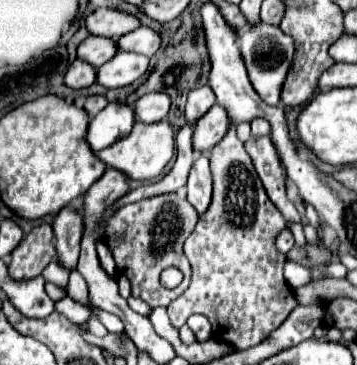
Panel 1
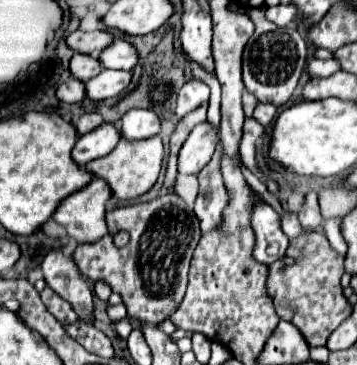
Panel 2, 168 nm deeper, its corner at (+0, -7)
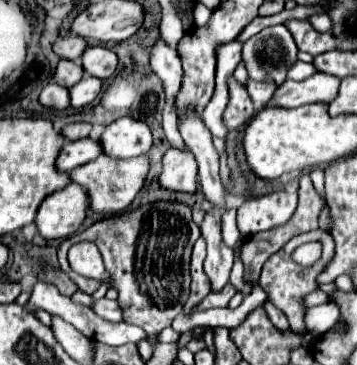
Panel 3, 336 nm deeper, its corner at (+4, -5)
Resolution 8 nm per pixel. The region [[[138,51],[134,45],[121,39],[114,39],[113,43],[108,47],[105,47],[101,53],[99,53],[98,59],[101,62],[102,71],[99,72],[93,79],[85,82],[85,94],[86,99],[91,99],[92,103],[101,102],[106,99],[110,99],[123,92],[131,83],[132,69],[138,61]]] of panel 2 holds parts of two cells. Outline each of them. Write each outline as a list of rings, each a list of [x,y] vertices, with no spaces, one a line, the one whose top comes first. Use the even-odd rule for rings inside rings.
[[[116,38],[97,57],[102,68],[131,72],[138,61],[137,53],[134,45]]]
[[[102,68],[93,79],[85,82],[86,99],[92,103],[110,99],[123,92],[131,83],[132,73]]]

